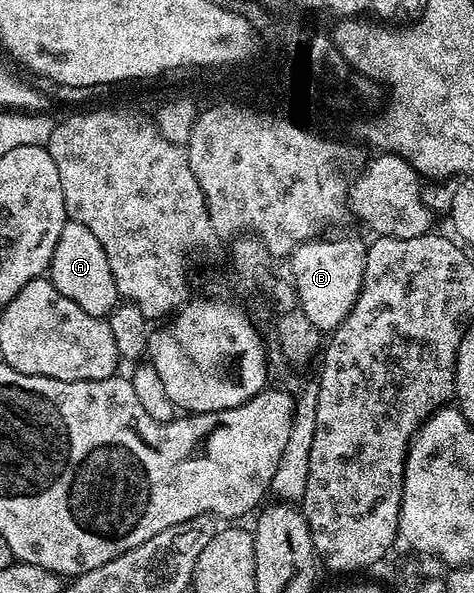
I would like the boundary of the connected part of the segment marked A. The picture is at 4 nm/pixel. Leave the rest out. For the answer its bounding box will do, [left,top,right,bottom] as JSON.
[49,219,121,318]

